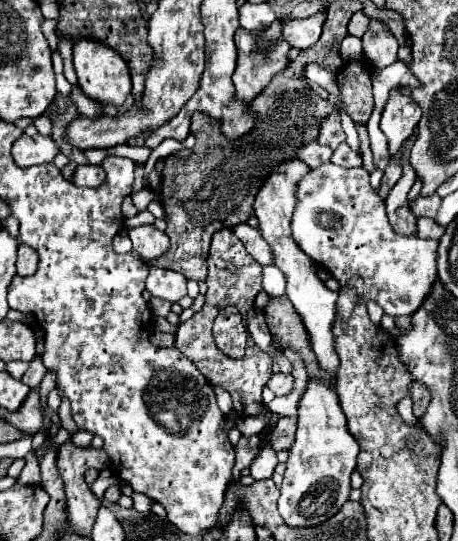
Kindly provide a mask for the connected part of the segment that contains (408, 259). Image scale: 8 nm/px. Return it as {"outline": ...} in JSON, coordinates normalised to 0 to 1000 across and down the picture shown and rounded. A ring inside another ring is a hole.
{"outline":[[[707,301],[681,312],[655,338],[651,338],[651,379],[638,401],[638,434],[655,460],[699,494],[725,505],[742,523],[734,579],[742,593],[764,590],[769,571],[782,560],[817,556],[825,560],[838,579],[852,586],[865,582],[900,582],[926,549],[939,542],[943,523],[952,516],[952,457],[956,445],[926,445],[908,434],[882,438],[856,431],[856,420],[843,401],[838,372],[825,357],[808,346],[808,320],[795,309],[755,312],[729,301]]]}

